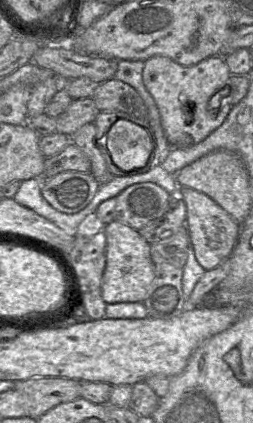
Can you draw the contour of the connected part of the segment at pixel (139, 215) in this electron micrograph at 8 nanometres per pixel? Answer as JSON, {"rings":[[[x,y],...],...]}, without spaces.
{"rings":[[[152,182],[131,185],[116,196],[114,220],[138,231],[164,214],[170,197]]]}

